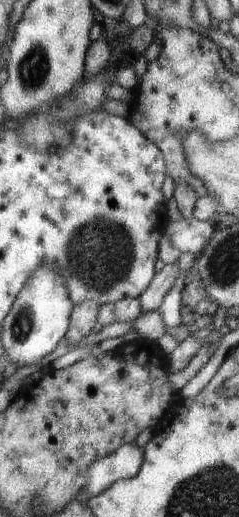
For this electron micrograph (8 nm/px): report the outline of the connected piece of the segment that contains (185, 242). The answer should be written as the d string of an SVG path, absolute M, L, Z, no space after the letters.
M194 216L170 222L164 232L169 236L171 244L179 248L182 253L191 252L198 256L209 244L215 229L216 227L211 225L206 218Z

